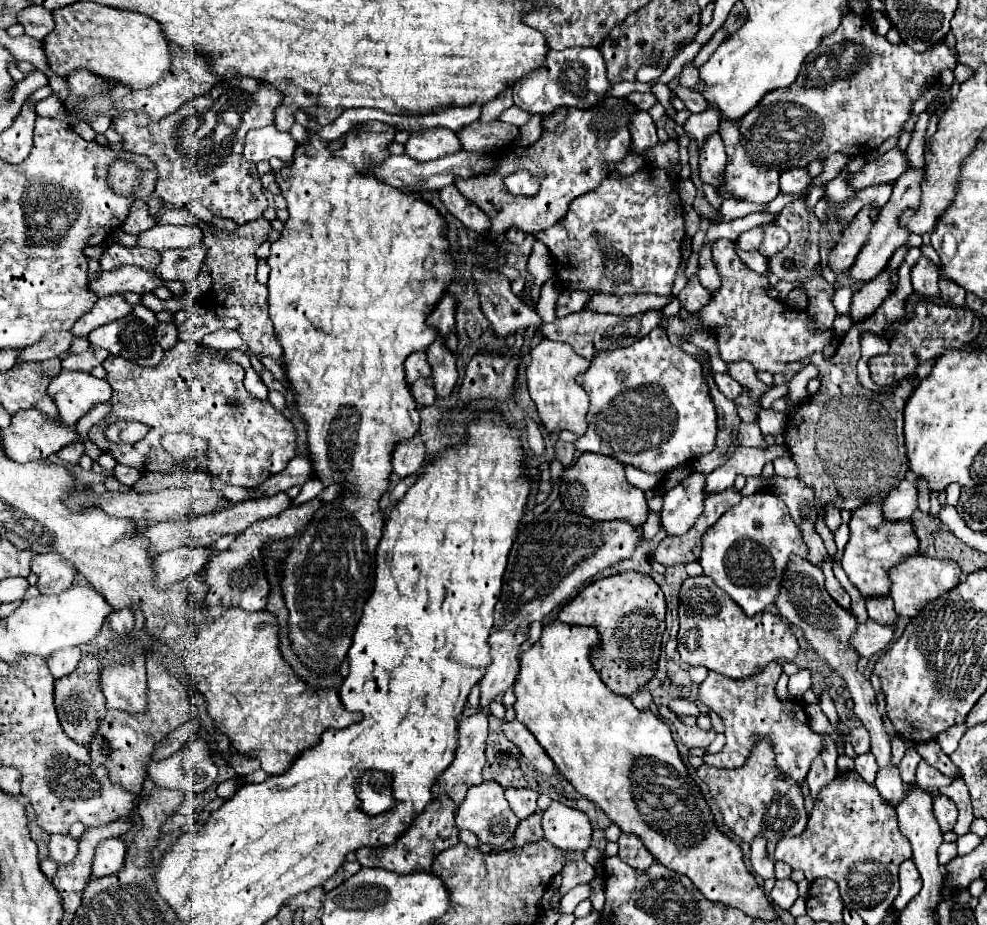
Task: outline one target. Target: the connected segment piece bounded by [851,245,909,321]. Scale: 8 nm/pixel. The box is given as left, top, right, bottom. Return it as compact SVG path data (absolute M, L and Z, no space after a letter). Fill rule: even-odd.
M907 245L899 247L893 253L893 257L889 259L887 267L875 279L871 279L855 289L853 301L851 301L851 319L853 321L861 321L861 319L869 317L885 301L885 297L891 293L891 277L897 273L897 269L903 263L907 253L909 253Z

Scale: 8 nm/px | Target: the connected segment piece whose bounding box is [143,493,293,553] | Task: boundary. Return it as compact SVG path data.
M277 493L271 497L261 497L261 499L253 499L253 501L243 501L243 503L235 503L229 509L223 509L219 513L207 515L207 517L199 517L199 519L191 519L185 523L153 523L149 527L145 527L143 535L151 539L153 553L161 553L161 551L169 551L173 547L195 547L195 545L213 545L219 537L223 535L241 535L247 527L251 527L253 523L261 521L261 519L269 519L273 515L279 515L281 511L293 507L293 499L287 493Z

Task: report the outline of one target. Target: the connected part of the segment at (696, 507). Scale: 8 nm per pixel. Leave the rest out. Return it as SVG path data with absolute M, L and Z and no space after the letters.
M693 471L675 489L663 495L661 523L667 535L683 535L699 519L705 501L705 473Z

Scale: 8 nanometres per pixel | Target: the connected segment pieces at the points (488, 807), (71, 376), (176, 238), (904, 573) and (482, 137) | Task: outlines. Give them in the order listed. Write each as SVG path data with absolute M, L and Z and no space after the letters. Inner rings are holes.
M483 781L477 787L469 787L467 797L463 799L457 811L457 827L473 831L481 839L481 843L487 843L491 847L501 847L507 841L511 841L517 825L519 825L519 819L511 811L505 799L505 789L497 781Z
M61 371L49 383L49 395L55 399L59 417L73 425L93 405L111 397L111 385L85 371Z
M155 225L139 233L139 245L157 251L165 249L187 249L203 241L203 231L197 225Z
M921 553L905 559L903 563L899 563L897 567L893 567L889 571L889 577L891 577L891 583L893 583L889 595L895 603L897 615L903 615L903 617L919 615L921 609L927 603L949 593L953 587L957 587L959 575L961 575L961 567L955 561L949 561L949 559L935 559L935 557L927 557L927 555L921 555Z
M475 121L457 131L457 137L459 137L463 149L477 151L477 153L489 153L489 151L503 149L517 135L519 135L519 127L513 127L503 121L493 121L493 123Z

